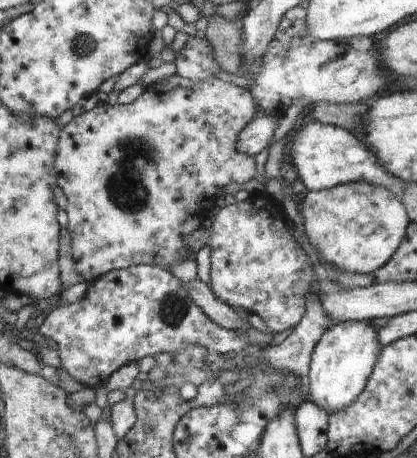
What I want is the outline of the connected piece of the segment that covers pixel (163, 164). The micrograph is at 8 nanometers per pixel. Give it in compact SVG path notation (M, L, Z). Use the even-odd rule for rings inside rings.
M177 73L162 81L157 81L146 87L143 94L131 102L131 104L109 105L106 102L99 102L88 112L74 116L72 120L61 129L60 142L57 143L57 156L55 159L55 181L61 187L67 197L67 229L72 240L72 256L74 266L78 274L86 283L107 275L115 269L126 269L132 265L155 265L169 268L182 263L185 260L193 260L193 254L187 254L187 250L177 252L185 248L185 238L190 236L202 226L201 212L213 206L213 198L221 186L231 182L237 184L246 183L256 175L254 158L236 150L236 140L240 133L253 120L255 113L255 101L248 89L223 81L217 77L209 80L191 81L180 77Z

